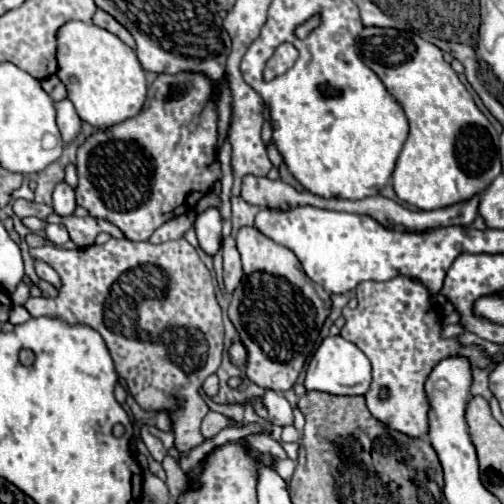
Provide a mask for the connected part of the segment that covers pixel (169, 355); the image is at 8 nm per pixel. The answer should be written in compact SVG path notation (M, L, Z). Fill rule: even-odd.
M112 237L104 245L90 245L82 249L60 249L56 245L44 245L30 249L30 255L52 265L60 275L62 285L56 299L28 299L24 303L28 313L32 317L52 315L66 319L68 323L88 323L92 329L100 331L116 363L116 373L126 381L136 403L142 409L166 409L172 413L172 429L176 435L178 451L186 451L202 443L204 437L200 433L200 421L208 413L208 405L198 391L204 379L216 373L220 367L224 351L224 325L222 311L216 301L212 273L200 261L196 249L186 239L152 245ZM126 315L136 315L136 333L132 337L124 337Z

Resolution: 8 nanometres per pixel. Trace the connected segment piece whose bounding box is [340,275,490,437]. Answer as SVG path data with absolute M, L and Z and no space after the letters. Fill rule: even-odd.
M394 277L388 279L384 283L376 283L376 281L362 281L356 287L356 299L358 299L358 307L350 309L344 307L342 315L346 319L346 325L342 327L342 337L348 339L350 343L354 343L372 363L372 387L366 393L366 407L368 411L382 421L384 425L388 425L390 429L396 429L408 437L426 437L428 435L428 411L430 411L430 403L428 403L428 395L424 391L424 383L428 379L428 375L432 373L432 369L446 357L464 357L470 361L472 369L488 369L490 365L490 357L486 355L486 349L482 345L462 345L458 343L458 337L450 337L444 339L442 337L442 315L438 311L438 307L432 303L430 299L430 291L418 283L416 279L410 277ZM386 389L388 397L380 399L380 393Z

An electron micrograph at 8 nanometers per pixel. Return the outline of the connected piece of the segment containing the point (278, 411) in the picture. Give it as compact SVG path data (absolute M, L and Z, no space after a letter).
M266 391L264 393L264 405L268 407L268 421L272 425L278 427L286 427L294 423L294 415L292 415L292 407L286 401L286 397L282 393L276 391Z

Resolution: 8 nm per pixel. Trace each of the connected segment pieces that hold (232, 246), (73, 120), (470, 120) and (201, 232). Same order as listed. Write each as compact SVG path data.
M227 237L223 242L223 281L226 285L226 293L232 293L242 279L242 263L240 253L236 249L236 242L233 237Z
M62 99L54 105L56 105L56 113L58 113L56 123L60 127L62 139L64 139L64 143L70 143L80 133L80 117L70 99Z
M364 27L358 41L356 51L360 59L380 77L380 81L386 85L390 95L402 105L408 123L410 123L410 135L400 151L400 157L396 161L396 169L392 173L392 185L396 195L422 209L442 209L450 207L460 201L468 201L474 195L482 193L494 177L502 173L500 167L500 151L498 151L498 133L486 119L486 115L476 107L472 95L462 85L454 69L444 61L442 51L420 39L414 33L398 31L398 29L380 29L380 27Z
M206 209L196 219L196 235L202 251L214 257L222 245L222 217L218 209Z

